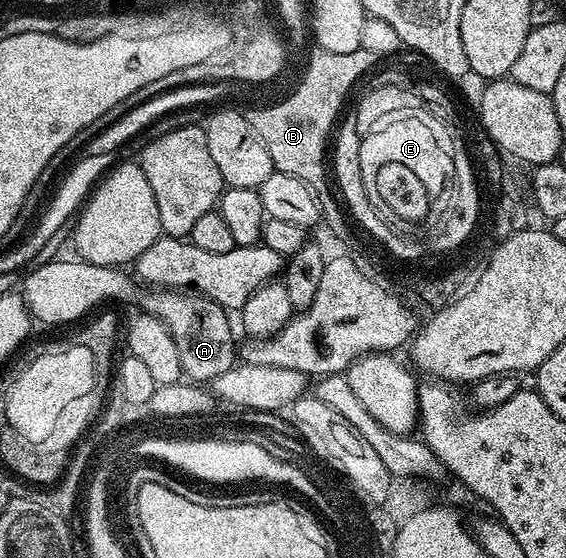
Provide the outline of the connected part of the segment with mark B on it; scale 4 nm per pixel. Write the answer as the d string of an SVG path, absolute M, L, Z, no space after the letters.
M353 47L347 53L333 51L328 57L316 57L316 61L312 61L312 73L308 73L308 81L304 81L304 89L300 89L300 93L296 93L288 105L268 109L268 113L256 113L256 117L252 117L250 127L254 127L262 143L266 143L266 151L270 151L275 172L302 179L317 195L327 191L328 185L324 182L326 150L337 124L336 116L352 84L377 61L373 53L359 47Z

